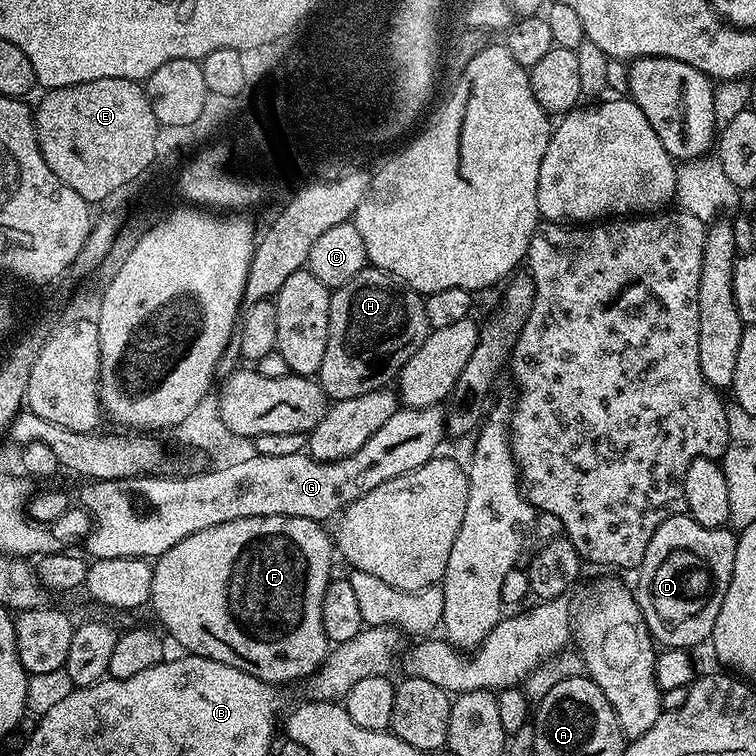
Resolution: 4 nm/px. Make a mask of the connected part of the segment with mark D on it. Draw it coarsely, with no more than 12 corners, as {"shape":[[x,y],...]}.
{"shape":[[654,530],[634,595],[657,645],[711,637],[737,533]]}

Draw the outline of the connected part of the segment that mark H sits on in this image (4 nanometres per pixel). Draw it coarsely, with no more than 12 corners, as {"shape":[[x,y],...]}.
{"shape":[[367,267],[330,295],[329,401],[387,388],[424,296]]}

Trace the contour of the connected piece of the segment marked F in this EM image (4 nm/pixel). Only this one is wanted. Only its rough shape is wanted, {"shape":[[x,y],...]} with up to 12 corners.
{"shape":[[251,516],[152,564],[185,653],[267,684],[330,651],[323,523]]}

